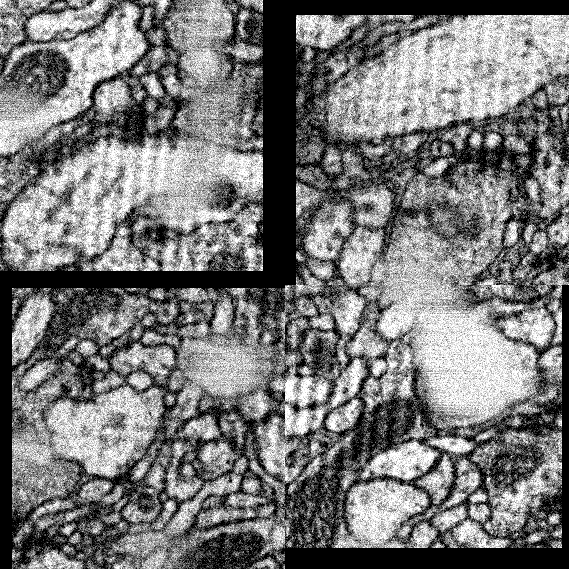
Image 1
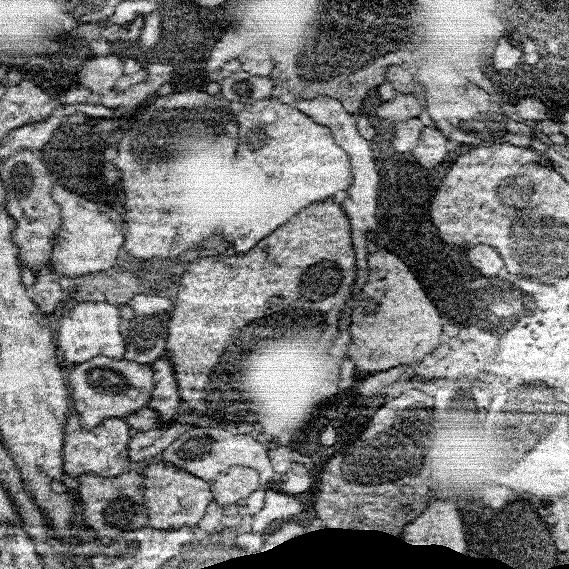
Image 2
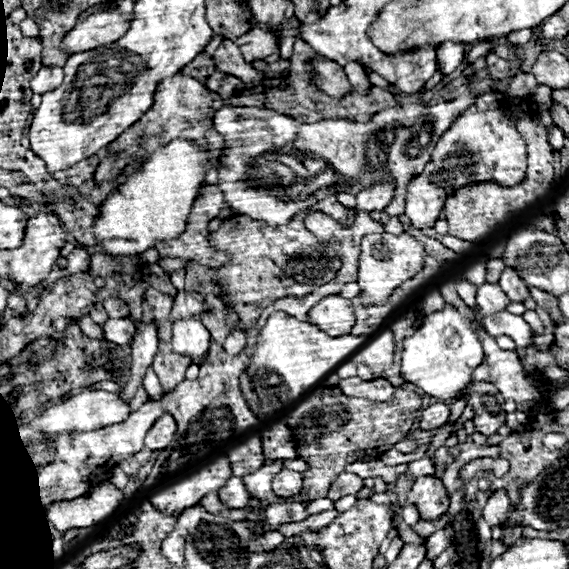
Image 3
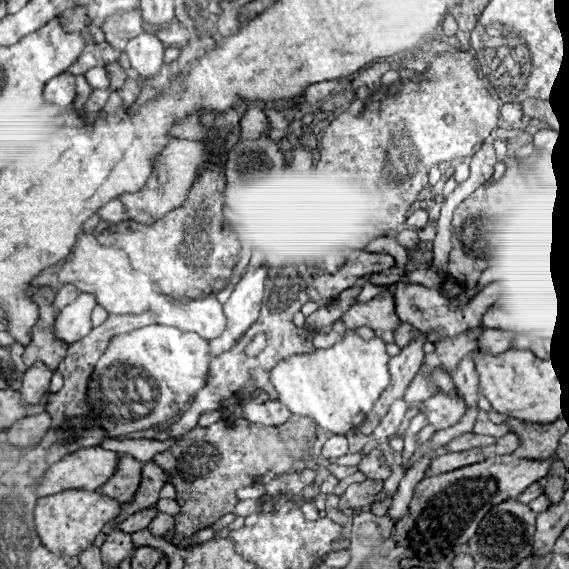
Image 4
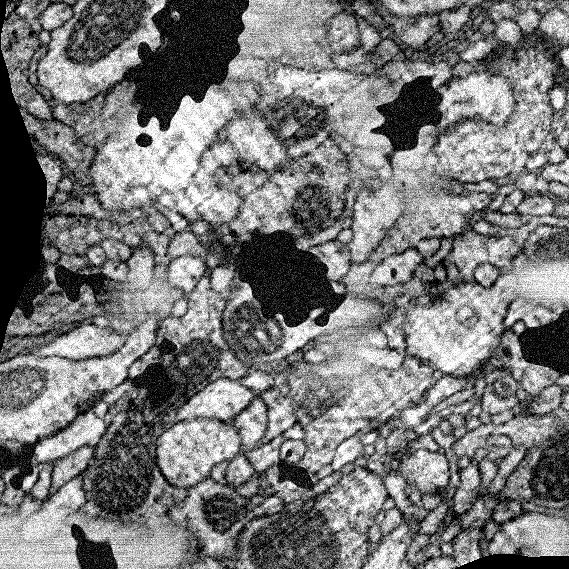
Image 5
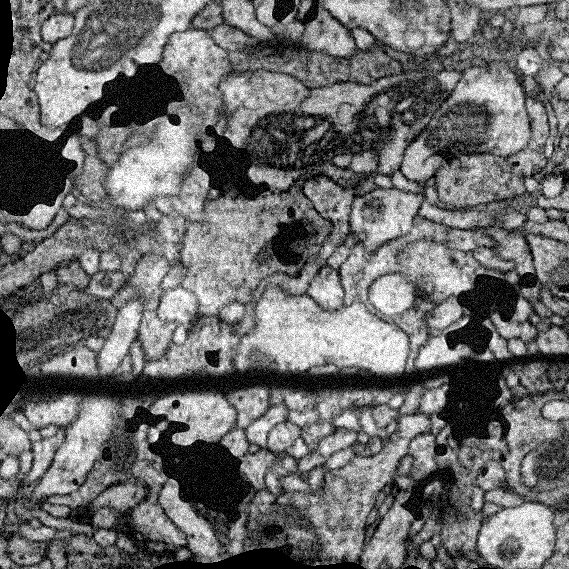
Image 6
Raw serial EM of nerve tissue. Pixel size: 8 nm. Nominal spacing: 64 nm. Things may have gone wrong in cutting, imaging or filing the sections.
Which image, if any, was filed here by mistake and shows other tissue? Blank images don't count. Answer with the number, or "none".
2

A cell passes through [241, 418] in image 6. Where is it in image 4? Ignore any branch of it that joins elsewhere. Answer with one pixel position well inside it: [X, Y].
[125, 485]

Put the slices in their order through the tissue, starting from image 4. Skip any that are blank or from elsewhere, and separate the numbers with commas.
4, 1, 5, 3, 6

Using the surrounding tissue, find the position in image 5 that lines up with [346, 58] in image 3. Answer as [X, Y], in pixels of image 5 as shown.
[354, 8]

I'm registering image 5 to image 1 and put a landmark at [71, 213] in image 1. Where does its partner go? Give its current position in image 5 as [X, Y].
[153, 152]

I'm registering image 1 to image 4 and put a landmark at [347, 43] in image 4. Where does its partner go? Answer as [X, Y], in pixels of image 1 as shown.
[435, 102]

